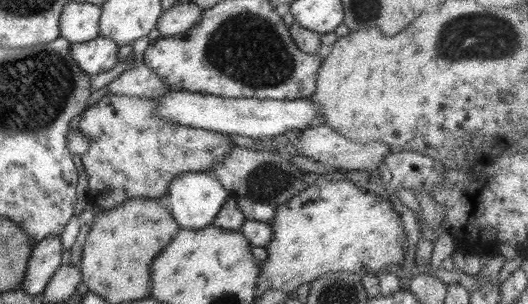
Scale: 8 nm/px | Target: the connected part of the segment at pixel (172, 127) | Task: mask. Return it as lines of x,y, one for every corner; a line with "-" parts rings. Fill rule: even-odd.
108,93
103,98
96,101
96,103
85,109
79,121
78,130
86,135
90,139
89,149
85,152
85,155
81,155
81,163
87,173
87,181
89,186
89,193
93,197
93,201
105,209
113,209
114,207
120,206
125,200
130,200
133,198
149,198
149,199
163,199
166,195
167,188
169,187
169,182
177,177
179,174
187,172
208,172
212,165
224,160
224,155
228,152
229,148
233,147
233,142
227,138
225,133
217,133
213,131
207,131
205,129
197,129
195,127
189,127
187,125
179,125
178,123
173,123
172,121
166,121
166,119
161,119
157,113
157,107
159,107
159,101
153,97
129,97
128,95
117,95
116,93

